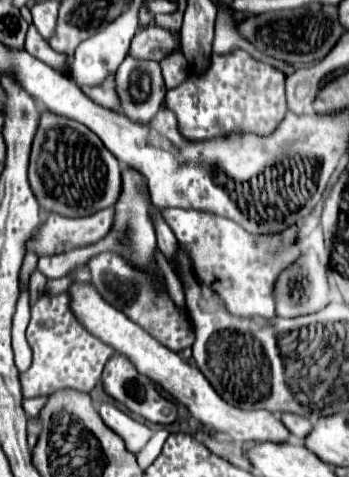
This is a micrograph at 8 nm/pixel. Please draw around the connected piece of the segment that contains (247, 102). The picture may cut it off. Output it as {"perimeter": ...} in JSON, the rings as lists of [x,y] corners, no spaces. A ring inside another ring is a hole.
{"perimeter":[[[233,51],[229,55],[213,55],[211,65],[195,75],[189,75],[181,83],[181,87],[175,87],[167,91],[165,99],[167,107],[177,115],[181,135],[185,139],[193,141],[205,141],[217,135],[225,135],[231,131],[253,131],[259,135],[269,135],[285,117],[287,113],[287,101],[285,101],[285,75],[261,61],[255,61],[245,51]]]}

